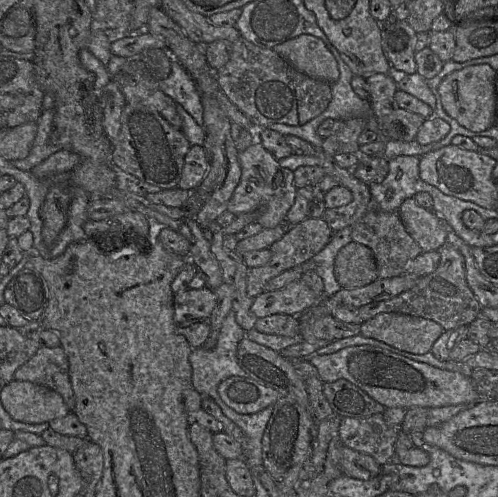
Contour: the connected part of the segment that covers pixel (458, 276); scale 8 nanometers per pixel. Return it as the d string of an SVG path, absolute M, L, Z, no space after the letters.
M445 243L437 251L440 254L440 262L434 272L420 277L413 288L398 296L360 307L360 324L381 313L422 317L437 322L444 330L468 326L477 319L482 307L466 281L463 255L456 247L448 243Z

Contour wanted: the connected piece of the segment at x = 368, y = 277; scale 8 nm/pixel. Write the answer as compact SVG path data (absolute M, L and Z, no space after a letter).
M351 241L341 248L334 260L334 275L343 289L364 287L379 278L373 251Z

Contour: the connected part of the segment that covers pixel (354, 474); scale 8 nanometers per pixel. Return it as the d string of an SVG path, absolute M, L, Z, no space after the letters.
M341 445L339 449L339 465L343 475L359 480L369 480L376 477L382 467L370 455L344 445Z

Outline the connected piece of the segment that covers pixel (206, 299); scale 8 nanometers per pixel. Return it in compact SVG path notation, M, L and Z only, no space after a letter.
M207 286L174 294L174 320L177 325L193 320L209 320L216 303L215 293Z

